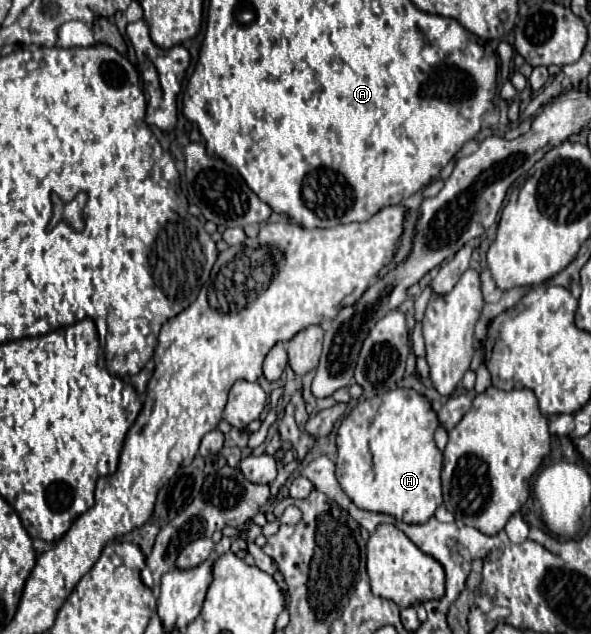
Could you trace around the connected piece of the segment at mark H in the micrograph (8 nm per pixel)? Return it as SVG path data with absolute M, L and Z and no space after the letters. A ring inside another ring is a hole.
M393 389L359 401L337 429L337 479L349 499L361 509L387 513L405 523L425 523L429 517L433 517L435 509L443 502L443 454L433 439L437 425L439 421L435 411L431 411L427 399L417 395L413 389Z

